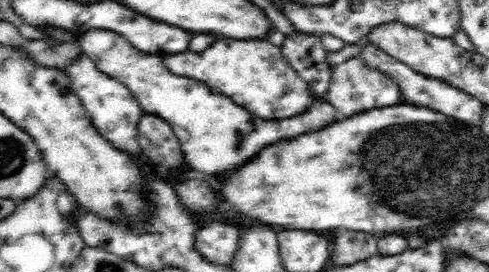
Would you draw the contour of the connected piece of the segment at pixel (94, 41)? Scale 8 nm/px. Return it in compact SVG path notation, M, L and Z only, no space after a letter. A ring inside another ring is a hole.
M91 30L82 34L76 39L81 45L82 52L95 63L97 69L109 76L116 78L122 82L132 92L137 102L142 106L146 114L157 115L161 117L167 124L171 125L171 130L178 138L181 152L183 153L184 166L189 164L193 170L203 172L207 178L217 178L217 176L225 176L235 172L239 166L247 164L259 150L263 150L269 144L275 144L279 140L287 140L287 138L295 138L299 134L307 134L307 132L317 132L329 124L342 118L338 114L337 109L333 108L322 97L316 97L301 114L293 116L293 118L285 118L279 122L269 122L269 120L261 120L257 116L251 116L251 113L242 106L235 104L229 97L223 93L211 90L209 86L201 81L190 79L187 77L177 76L173 74L163 62L163 57L159 55L150 55L136 49L120 34L109 30Z

